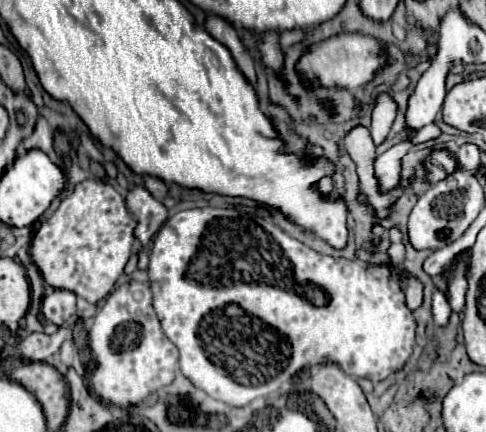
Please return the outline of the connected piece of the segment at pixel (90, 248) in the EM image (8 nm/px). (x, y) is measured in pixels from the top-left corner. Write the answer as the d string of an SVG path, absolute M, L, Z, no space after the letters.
M83 180L65 196L59 208L37 228L31 242L31 258L43 280L57 290L69 290L91 304L103 300L131 256L135 242L135 218L125 208L125 198L101 180Z

